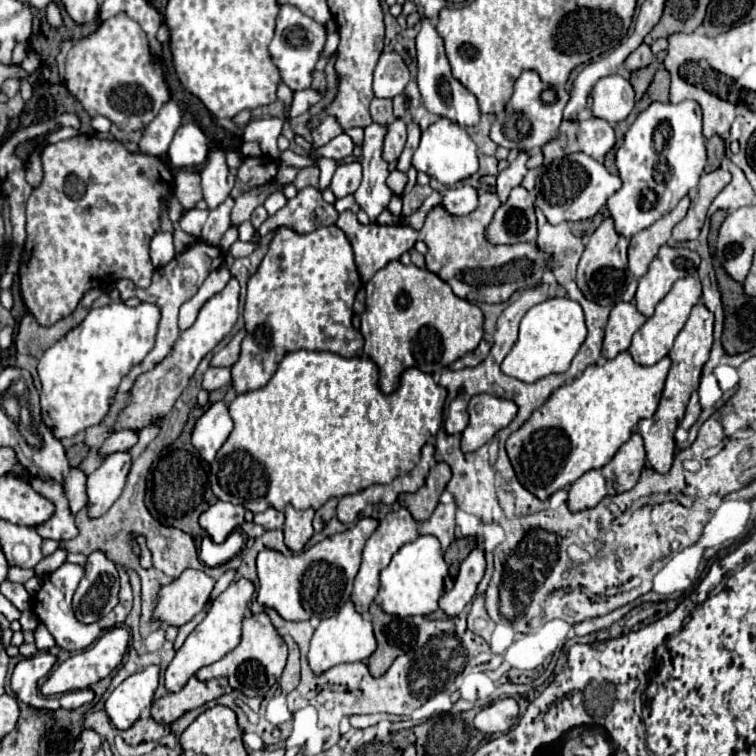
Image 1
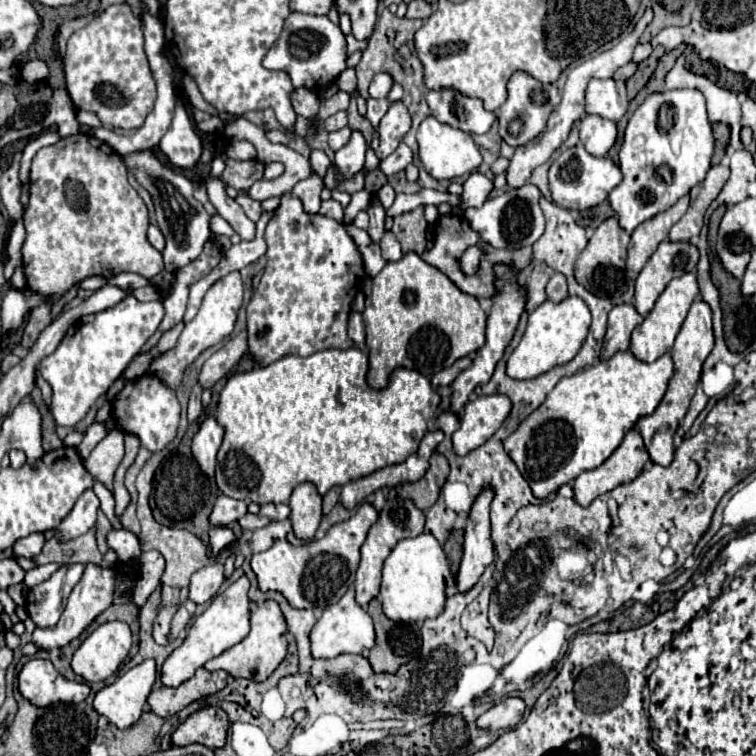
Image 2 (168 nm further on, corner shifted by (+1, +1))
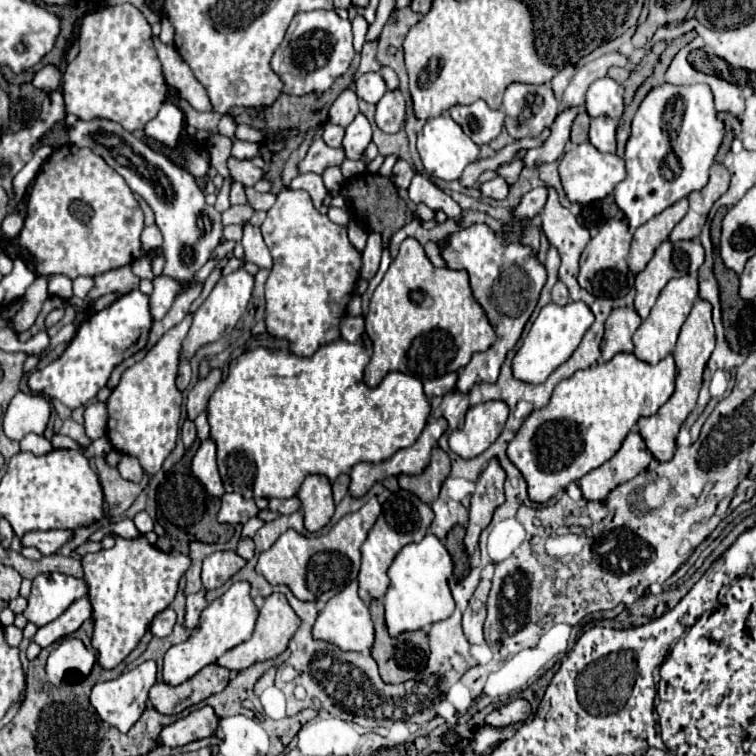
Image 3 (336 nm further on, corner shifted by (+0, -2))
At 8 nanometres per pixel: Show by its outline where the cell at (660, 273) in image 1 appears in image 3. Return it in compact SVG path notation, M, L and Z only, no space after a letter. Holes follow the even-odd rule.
M691 239L691 241L679 241L679 243L671 243L665 241L657 247L653 259L647 263L647 267L637 275L635 279L635 311L639 313L641 319L645 319L651 311L651 307L655 305L659 293L663 291L663 287L673 279L673 277L683 277L683 275L697 275L697 269L703 265L703 247L699 241Z

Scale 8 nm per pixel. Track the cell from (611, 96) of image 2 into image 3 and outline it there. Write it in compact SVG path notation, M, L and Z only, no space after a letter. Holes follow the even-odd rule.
M611 77L595 79L587 91L587 113L619 119L623 115L623 87Z

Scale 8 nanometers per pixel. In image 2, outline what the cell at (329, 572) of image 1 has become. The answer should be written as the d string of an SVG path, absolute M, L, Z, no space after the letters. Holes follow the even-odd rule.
M362 504L350 520L334 524L322 540L304 542L302 546L292 546L286 540L278 540L266 552L254 554L250 564L258 578L260 590L280 592L292 608L328 608L330 604L336 604L354 584L354 572L360 564L360 548L376 520L378 512L370 504Z

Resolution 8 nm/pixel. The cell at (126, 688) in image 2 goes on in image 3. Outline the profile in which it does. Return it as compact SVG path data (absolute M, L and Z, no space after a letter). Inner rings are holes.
M145 661L139 667L119 675L117 679L111 679L111 681L105 681L105 683L97 683L93 687L93 691L91 691L91 703L97 709L99 717L105 723L117 727L121 733L127 733L135 725L135 721L141 717L141 713L145 711L147 693L155 685L155 673L157 673L155 661Z

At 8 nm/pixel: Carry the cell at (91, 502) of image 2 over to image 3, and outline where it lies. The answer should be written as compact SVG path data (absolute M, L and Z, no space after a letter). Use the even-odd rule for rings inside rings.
M29 531L21 537L23 547L35 547L41 551L41 555L53 555L63 543L71 539L71 531Z

